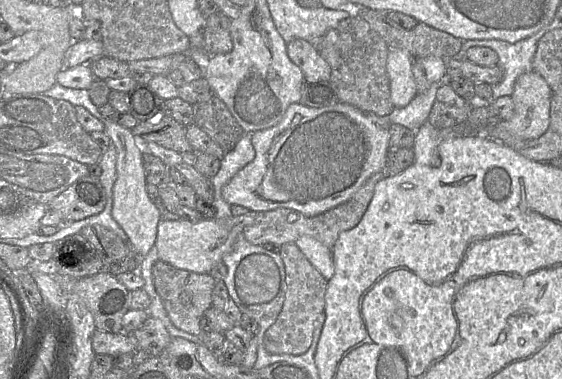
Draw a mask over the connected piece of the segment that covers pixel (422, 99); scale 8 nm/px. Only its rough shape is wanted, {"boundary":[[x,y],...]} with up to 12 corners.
{"boundary":[[445,76],[405,107],[387,116],[392,124],[417,131],[428,119]]}

